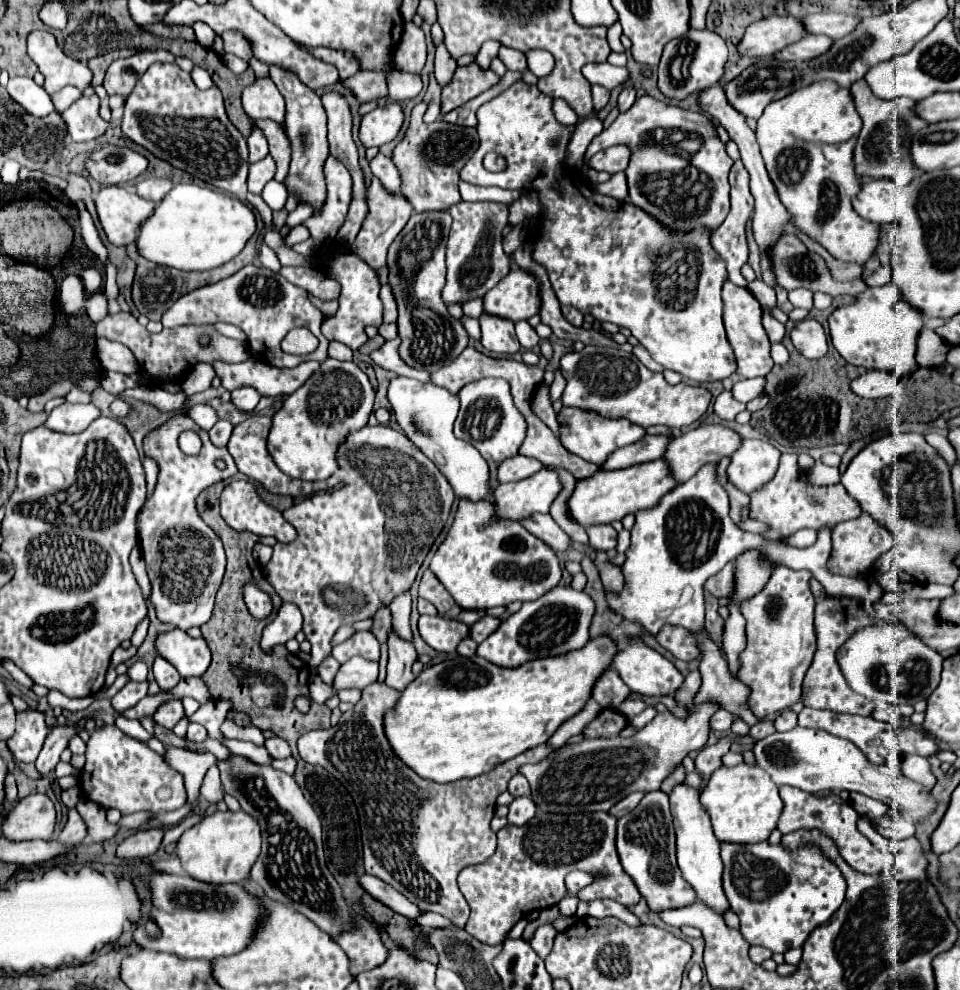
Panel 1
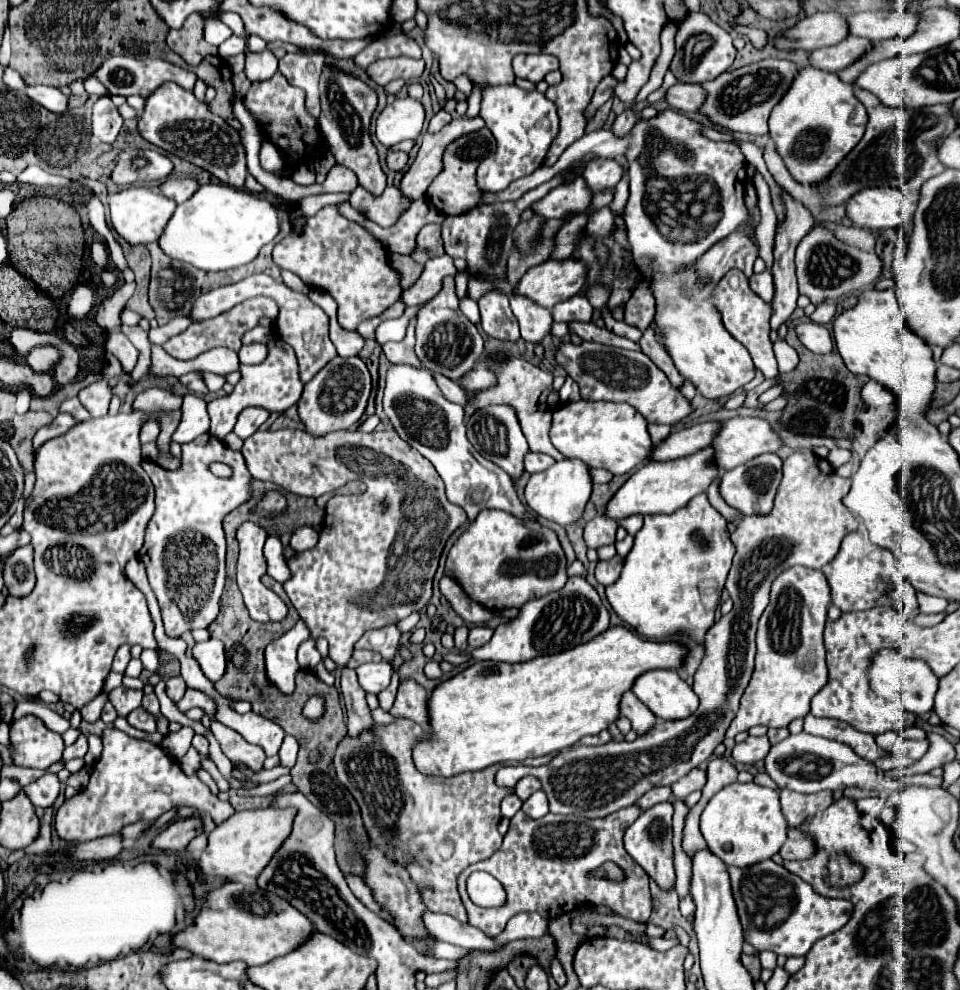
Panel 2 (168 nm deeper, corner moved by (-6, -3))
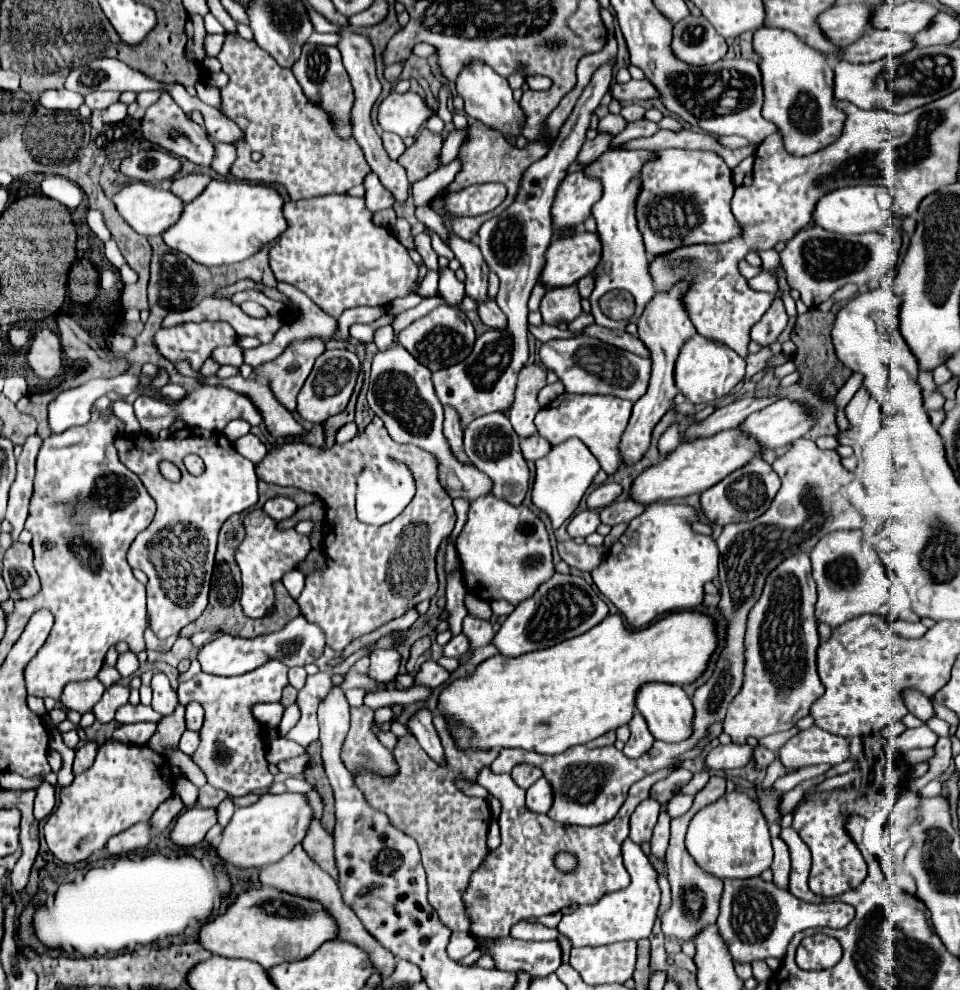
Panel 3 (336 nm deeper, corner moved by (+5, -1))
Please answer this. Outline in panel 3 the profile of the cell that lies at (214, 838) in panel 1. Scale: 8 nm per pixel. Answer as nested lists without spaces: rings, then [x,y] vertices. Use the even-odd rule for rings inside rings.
[[[263,794],[255,804],[235,810],[233,820],[223,832],[223,842],[217,846],[219,858],[237,868],[263,868],[273,864],[303,842],[313,818],[315,816],[305,794]]]

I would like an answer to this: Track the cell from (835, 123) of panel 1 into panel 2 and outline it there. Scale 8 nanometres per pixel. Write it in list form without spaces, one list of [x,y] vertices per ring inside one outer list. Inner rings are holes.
[[[804,66],[804,70],[794,80],[790,92],[786,92],[782,102],[778,102],[778,106],[770,114],[770,138],[774,140],[774,146],[780,158],[784,160],[784,166],[790,170],[792,178],[796,182],[816,186],[820,182],[826,182],[826,178],[830,178],[830,174],[834,174],[834,170],[838,168],[840,158],[846,156],[862,140],[862,134],[866,132],[866,122],[868,122],[866,108],[852,94],[850,84],[844,84],[832,72]]]

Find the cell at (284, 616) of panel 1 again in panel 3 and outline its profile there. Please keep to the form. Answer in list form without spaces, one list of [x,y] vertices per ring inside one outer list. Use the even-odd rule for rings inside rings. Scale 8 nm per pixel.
[[[271,660],[265,666],[247,672],[243,676],[223,678],[199,672],[187,682],[179,684],[177,696],[184,706],[195,700],[205,708],[205,722],[201,728],[201,744],[193,754],[193,762],[199,764],[207,782],[213,788],[221,788],[231,796],[245,796],[249,792],[265,792],[273,784],[273,774],[267,768],[263,742],[263,726],[253,716],[251,706],[261,702],[279,702],[281,690],[287,686],[287,666],[279,660]]]

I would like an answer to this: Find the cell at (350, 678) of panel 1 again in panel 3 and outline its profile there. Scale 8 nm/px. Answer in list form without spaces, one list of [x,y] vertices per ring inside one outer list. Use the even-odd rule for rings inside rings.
[[[375,650],[371,654],[369,676],[377,682],[391,682],[399,672],[399,664],[401,654],[397,650]]]

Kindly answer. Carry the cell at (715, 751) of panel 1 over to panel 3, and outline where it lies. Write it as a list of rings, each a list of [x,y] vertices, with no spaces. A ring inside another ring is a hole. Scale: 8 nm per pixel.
[[[713,776],[709,780],[709,784],[695,796],[693,806],[683,816],[671,820],[671,840],[669,840],[669,848],[667,848],[667,854],[665,854],[667,880],[671,884],[671,908],[661,916],[661,924],[663,924],[663,934],[665,936],[673,936],[677,940],[695,940],[695,936],[707,924],[713,924],[717,920],[719,900],[721,900],[721,892],[723,892],[723,882],[719,878],[715,880],[715,876],[707,876],[695,864],[695,860],[689,856],[689,852],[685,848],[685,832],[687,832],[687,826],[689,826],[691,818],[701,808],[705,808],[707,804],[715,802],[723,794],[725,794],[725,780]]]

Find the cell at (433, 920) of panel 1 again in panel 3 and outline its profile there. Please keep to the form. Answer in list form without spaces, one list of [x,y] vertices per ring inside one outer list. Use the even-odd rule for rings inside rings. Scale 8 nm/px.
[[[519,922],[519,924],[515,924],[515,928],[511,928],[511,936],[523,938],[523,940],[557,940],[559,930],[547,928],[547,926],[541,926],[541,924]]]

